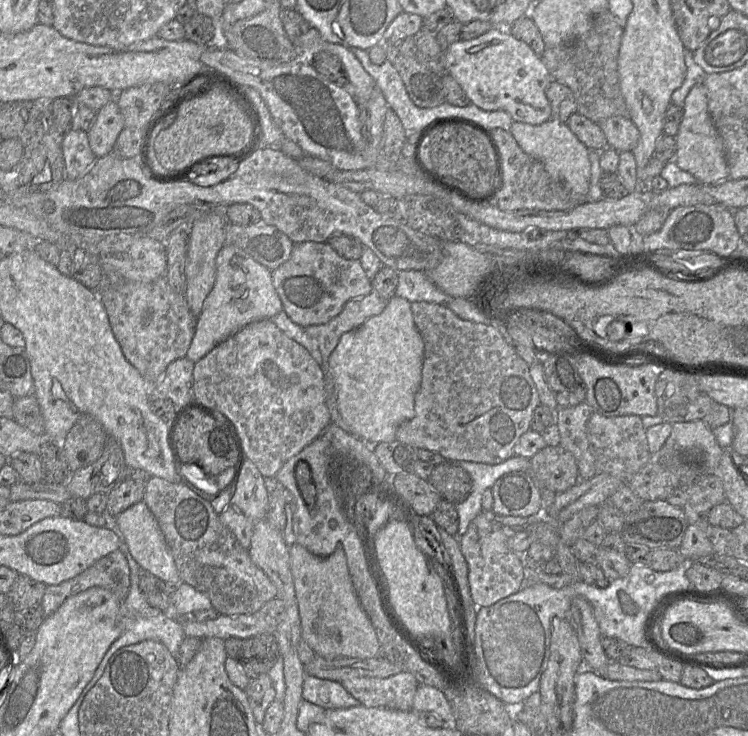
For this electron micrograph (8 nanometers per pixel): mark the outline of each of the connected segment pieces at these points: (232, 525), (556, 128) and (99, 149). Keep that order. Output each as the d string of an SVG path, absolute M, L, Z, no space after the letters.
M245 459L232 497L218 515L220 522L232 532L239 544L248 549L257 522L266 519L269 493L264 477L255 464Z
M553 118L540 125L513 122L509 131L521 149L529 156L541 161L551 177L567 186L579 204L585 202L591 173L589 149L575 136L567 124Z
M115 99L108 102L96 114L96 119L88 130L92 152L97 158L113 152L116 140L125 128L125 120Z

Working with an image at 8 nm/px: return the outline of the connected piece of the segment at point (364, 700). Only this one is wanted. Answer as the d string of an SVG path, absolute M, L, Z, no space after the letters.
M401 671L387 678L355 677L343 680L343 687L365 707L399 711L413 710L419 682L413 674Z

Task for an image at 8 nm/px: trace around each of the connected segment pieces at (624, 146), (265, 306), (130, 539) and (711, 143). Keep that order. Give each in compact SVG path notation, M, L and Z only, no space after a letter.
M612 116L598 125L606 137L608 148L617 152L632 152L636 147L640 134L629 117Z
M224 245L216 257L216 278L197 317L195 333L186 358L199 361L220 342L247 324L270 319L283 311L282 302L272 283L272 271L242 249Z
M144 500L137 502L121 512L117 517L117 525L121 530L129 552L137 564L145 571L171 585L178 585L180 577L171 551L163 533Z
M703 84L692 87L682 108L683 117L674 136L677 149L673 161L681 170L694 176L700 184L713 185L730 179L723 142L709 116L707 91Z

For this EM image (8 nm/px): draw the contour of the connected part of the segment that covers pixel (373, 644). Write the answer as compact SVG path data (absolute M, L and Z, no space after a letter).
M295 542L289 553L302 639L325 659L376 657L381 645L355 592L344 551L337 548L331 555L319 557Z

